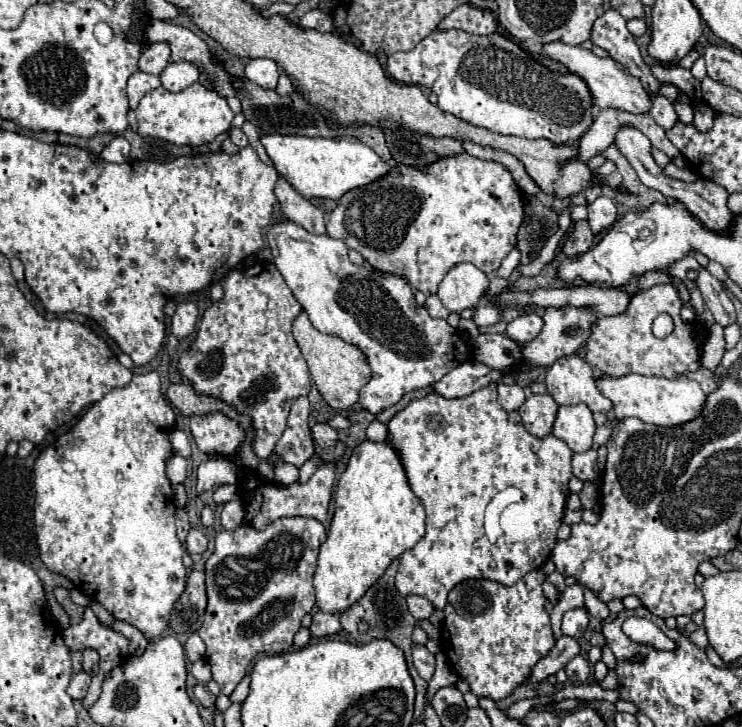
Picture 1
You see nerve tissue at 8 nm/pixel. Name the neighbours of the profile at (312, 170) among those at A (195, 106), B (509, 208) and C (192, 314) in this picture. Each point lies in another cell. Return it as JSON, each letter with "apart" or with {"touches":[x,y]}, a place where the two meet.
{"A":"apart","B":{"touches":[369,183]},"C":"apart"}

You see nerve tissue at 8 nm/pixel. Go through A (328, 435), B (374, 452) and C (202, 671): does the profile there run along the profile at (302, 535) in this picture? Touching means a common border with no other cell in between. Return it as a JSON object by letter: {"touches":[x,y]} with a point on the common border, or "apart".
{"A":"apart","B":{"touches":[316,565]},"C":{"touches":[210,667]}}

